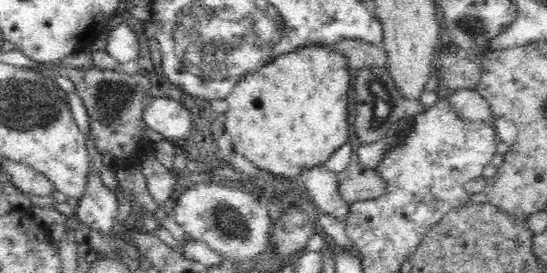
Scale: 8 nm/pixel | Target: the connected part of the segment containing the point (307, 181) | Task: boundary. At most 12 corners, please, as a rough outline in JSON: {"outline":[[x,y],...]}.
{"outline":[[324,164],[297,176],[321,210],[344,221],[349,203],[338,197],[338,173]]}

